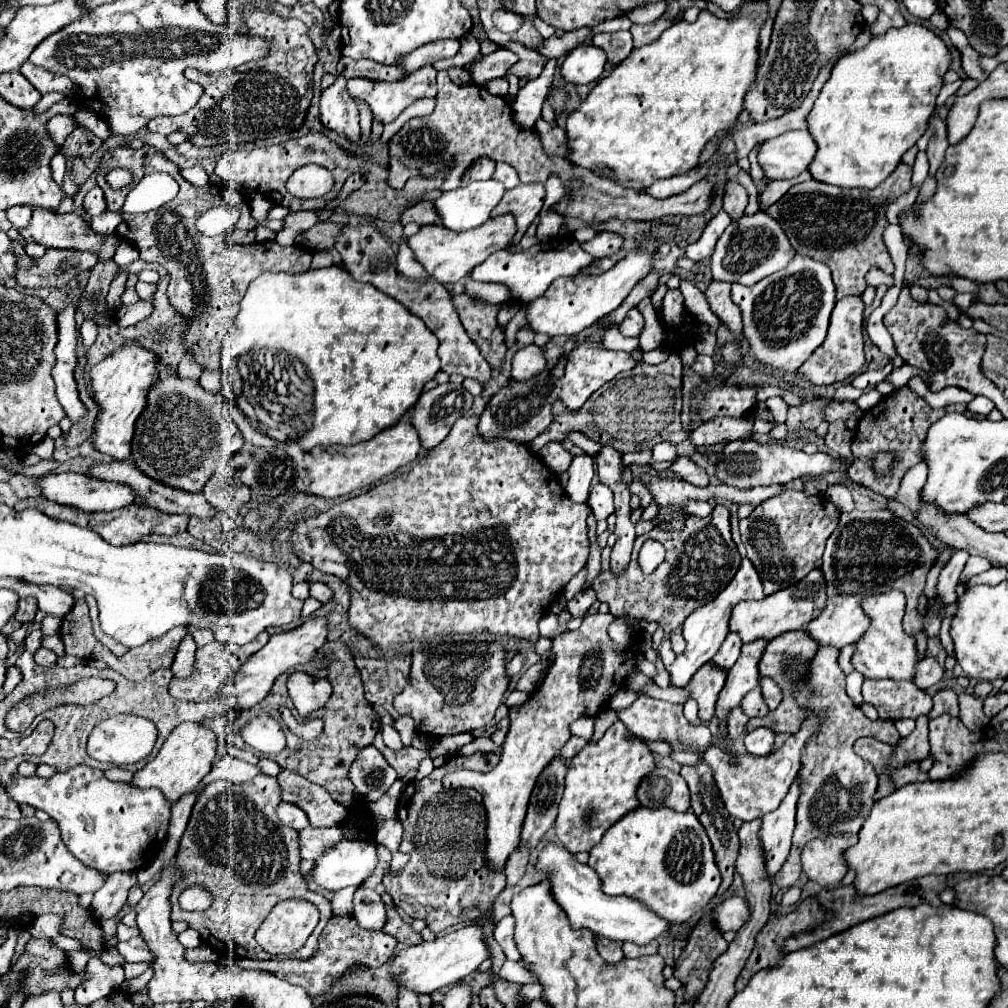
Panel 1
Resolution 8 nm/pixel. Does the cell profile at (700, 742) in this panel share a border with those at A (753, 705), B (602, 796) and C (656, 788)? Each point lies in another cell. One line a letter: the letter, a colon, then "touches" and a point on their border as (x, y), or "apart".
A: apart
B: touches (628, 730)
C: apart

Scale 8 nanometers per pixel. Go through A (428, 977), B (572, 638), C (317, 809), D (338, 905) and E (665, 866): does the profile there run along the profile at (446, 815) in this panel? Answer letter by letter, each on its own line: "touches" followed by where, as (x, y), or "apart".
A: touches (478, 925)
B: touches (482, 803)
C: apart
D: apart
E: apart

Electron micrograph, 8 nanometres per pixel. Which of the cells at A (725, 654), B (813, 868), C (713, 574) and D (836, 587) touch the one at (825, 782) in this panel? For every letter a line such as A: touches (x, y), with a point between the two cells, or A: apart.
A: apart
B: touches (820, 836)
C: apart
D: touches (830, 646)

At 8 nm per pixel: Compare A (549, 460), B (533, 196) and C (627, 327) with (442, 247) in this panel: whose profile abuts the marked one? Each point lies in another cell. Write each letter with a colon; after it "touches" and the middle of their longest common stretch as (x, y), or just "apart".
A: apart
B: touches (515, 223)
C: apart

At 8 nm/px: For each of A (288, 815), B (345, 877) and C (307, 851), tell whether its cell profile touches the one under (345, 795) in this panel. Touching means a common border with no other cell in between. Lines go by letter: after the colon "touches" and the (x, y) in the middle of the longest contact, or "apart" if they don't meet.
A: apart
B: touches (359, 839)
C: touches (345, 831)

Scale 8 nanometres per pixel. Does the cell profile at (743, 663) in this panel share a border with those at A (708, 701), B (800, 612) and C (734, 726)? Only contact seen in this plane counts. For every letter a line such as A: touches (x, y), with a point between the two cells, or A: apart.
A: touches (718, 694)
B: touches (756, 640)
C: touches (727, 717)

